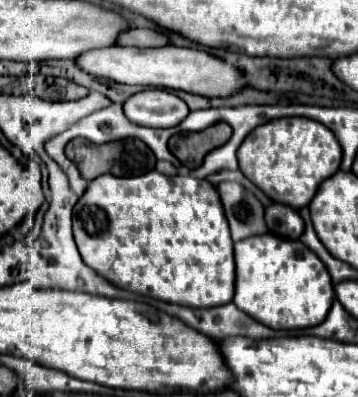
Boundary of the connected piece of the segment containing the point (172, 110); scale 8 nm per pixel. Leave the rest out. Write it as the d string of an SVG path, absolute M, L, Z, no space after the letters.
M146 89L132 95L124 103L124 113L136 125L174 127L190 113L188 105L174 93L164 89Z

